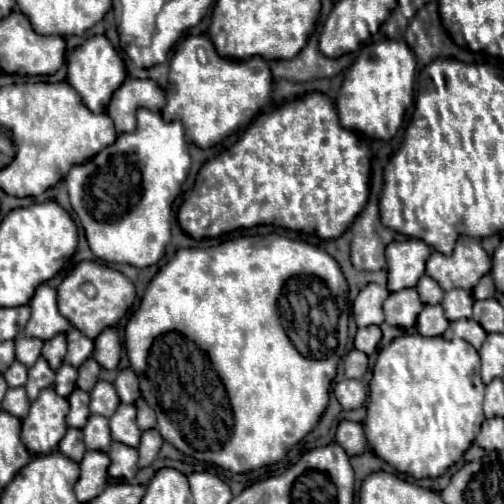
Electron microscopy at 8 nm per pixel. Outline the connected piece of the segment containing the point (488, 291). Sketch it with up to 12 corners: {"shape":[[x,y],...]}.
{"shape":[[482,276],[474,288],[476,300],[492,298],[494,288],[492,276]]}

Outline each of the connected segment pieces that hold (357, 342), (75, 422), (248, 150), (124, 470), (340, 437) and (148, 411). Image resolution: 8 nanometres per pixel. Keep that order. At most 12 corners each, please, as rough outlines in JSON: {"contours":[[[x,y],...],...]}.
{"contours":[[[378,326],[358,328],[354,348],[376,352],[382,332]],[[74,390],[68,398],[70,428],[82,428],[90,416],[90,394]],[[308,92],[208,160],[192,238],[258,224],[338,238],[370,146]],[[112,442],[108,474],[134,478],[138,470],[136,448]],[[342,420],[336,442],[350,454],[362,454],[366,436],[360,422]],[[140,398],[138,428],[150,430],[156,426],[154,410]]]}

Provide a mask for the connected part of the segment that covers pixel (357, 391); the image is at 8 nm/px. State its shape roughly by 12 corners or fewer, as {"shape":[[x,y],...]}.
{"shape":[[342,380],[334,394],[344,410],[364,406],[360,380]]}

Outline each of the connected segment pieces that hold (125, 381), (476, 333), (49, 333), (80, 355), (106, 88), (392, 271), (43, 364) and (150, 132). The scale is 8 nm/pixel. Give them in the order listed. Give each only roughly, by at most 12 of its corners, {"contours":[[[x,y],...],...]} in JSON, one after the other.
{"contours":[[[132,368],[120,370],[116,392],[124,404],[140,398]],[[472,318],[450,322],[454,336],[470,342],[476,350],[486,332]],[[38,286],[24,334],[50,340],[70,322],[58,312],[56,290]],[[70,328],[64,362],[78,368],[94,350],[94,342]],[[106,36],[68,58],[66,80],[102,114],[126,68]],[[422,240],[386,248],[388,290],[412,288],[432,248]],[[40,356],[28,368],[28,398],[54,384],[54,370]],[[140,108],[64,178],[94,256],[146,268],[190,170],[182,122]]]}

